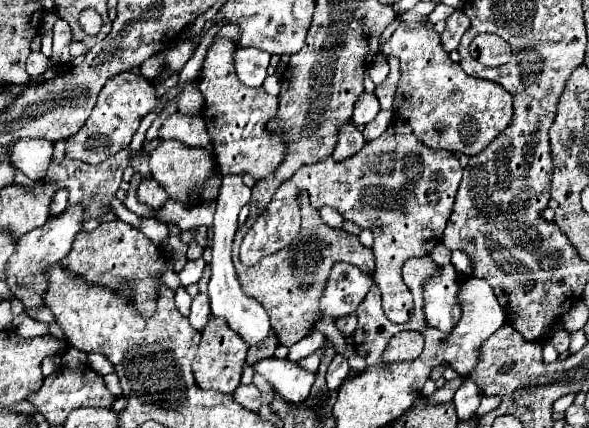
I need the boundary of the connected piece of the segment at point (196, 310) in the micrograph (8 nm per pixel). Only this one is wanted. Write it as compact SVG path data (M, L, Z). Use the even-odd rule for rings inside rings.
M199 293L193 303L191 303L191 313L189 313L189 321L193 327L197 327L197 331L203 331L203 325L207 323L211 315L211 309L209 309L209 299L205 293Z

